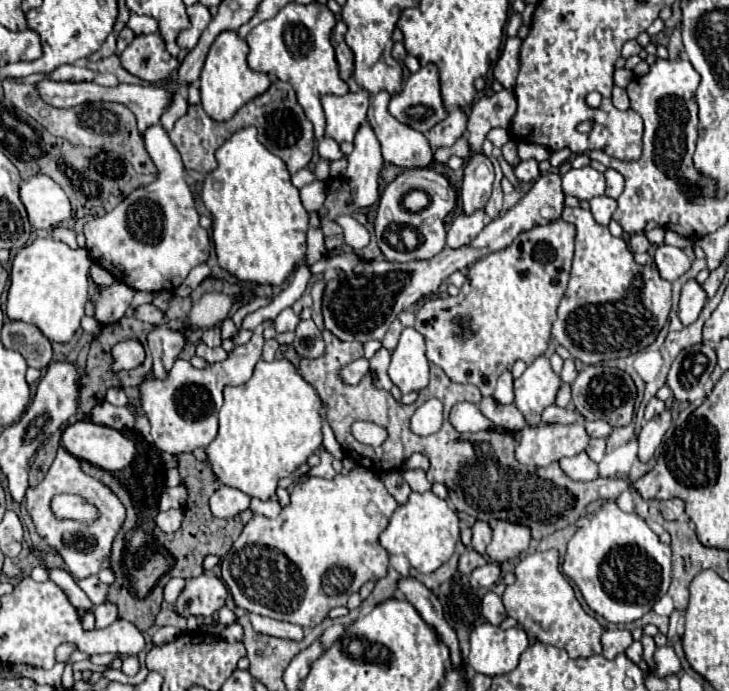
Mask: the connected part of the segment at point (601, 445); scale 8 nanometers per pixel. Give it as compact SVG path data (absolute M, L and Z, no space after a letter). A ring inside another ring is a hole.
M592 439L590 443L588 443L588 447L586 447L586 453L588 453L588 457L592 459L592 461L600 461L602 457L604 457L604 449L606 449L606 441L604 439Z

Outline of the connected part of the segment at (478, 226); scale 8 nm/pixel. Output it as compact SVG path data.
M476 211L474 215L458 215L446 233L446 247L460 249L462 245L468 245L482 229L484 211Z

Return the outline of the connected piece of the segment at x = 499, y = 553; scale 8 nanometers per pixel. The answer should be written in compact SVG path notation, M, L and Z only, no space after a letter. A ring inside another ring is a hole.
M498 521L494 525L494 537L486 553L492 561L504 563L524 553L528 545L530 545L530 527L520 523L510 523L510 521Z

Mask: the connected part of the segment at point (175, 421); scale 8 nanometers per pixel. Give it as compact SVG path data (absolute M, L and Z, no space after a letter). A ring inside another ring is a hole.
M266 321L254 329L250 341L246 345L234 347L228 357L220 363L212 363L204 369L196 369L186 359L176 359L174 367L166 375L166 379L158 379L154 375L146 375L140 385L140 401L144 415L150 423L150 435L154 445L160 451L180 455L192 453L198 447L208 447L218 435L218 411L222 407L222 389L226 385L242 385L250 379L254 365L260 361L263 332L274 326L274 321Z

